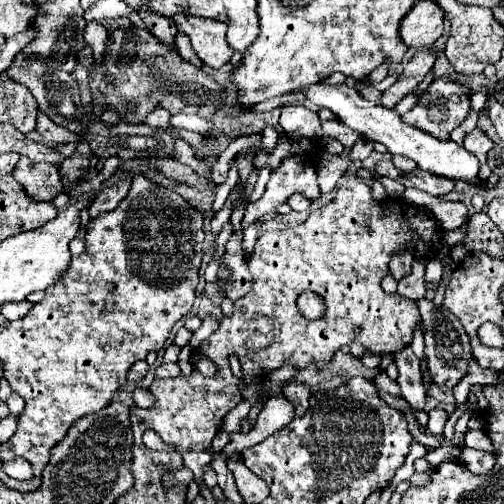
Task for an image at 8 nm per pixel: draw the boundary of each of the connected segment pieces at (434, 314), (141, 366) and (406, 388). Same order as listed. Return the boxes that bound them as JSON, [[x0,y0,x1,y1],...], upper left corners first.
[[418,298,470,388],[128,360,148,382],[394,348,426,410]]

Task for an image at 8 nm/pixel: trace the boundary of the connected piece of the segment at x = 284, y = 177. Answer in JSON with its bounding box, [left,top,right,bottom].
[244,154,320,224]

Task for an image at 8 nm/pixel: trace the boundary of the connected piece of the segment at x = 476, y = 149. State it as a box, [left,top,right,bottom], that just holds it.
[464,128,494,164]

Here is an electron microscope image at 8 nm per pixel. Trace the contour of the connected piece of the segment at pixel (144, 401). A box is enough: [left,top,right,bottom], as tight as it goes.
[134,388,156,408]

